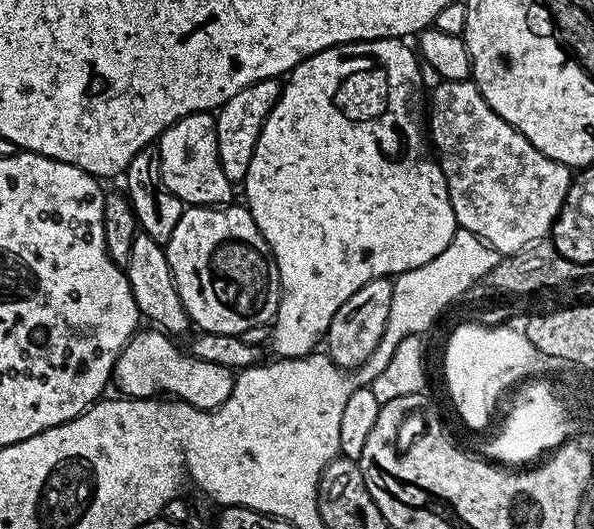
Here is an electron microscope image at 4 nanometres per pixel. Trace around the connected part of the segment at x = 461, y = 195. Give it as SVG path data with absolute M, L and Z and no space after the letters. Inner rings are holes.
M442 80L428 97L427 134L447 180L451 208L455 212L458 227L479 236L501 256L517 254L526 246L542 241L552 231L557 213L565 203L571 185L570 167L539 152L539 148L535 148L535 144L531 144L531 140L523 136L523 132L507 124L507 120L503 120L503 116L499 116L493 111L491 104L487 104L484 96L477 91L477 83L472 80Z

